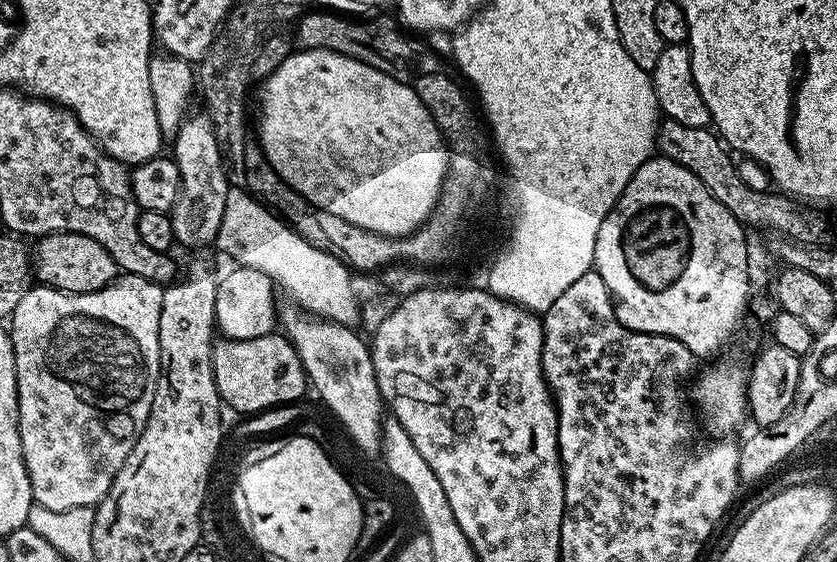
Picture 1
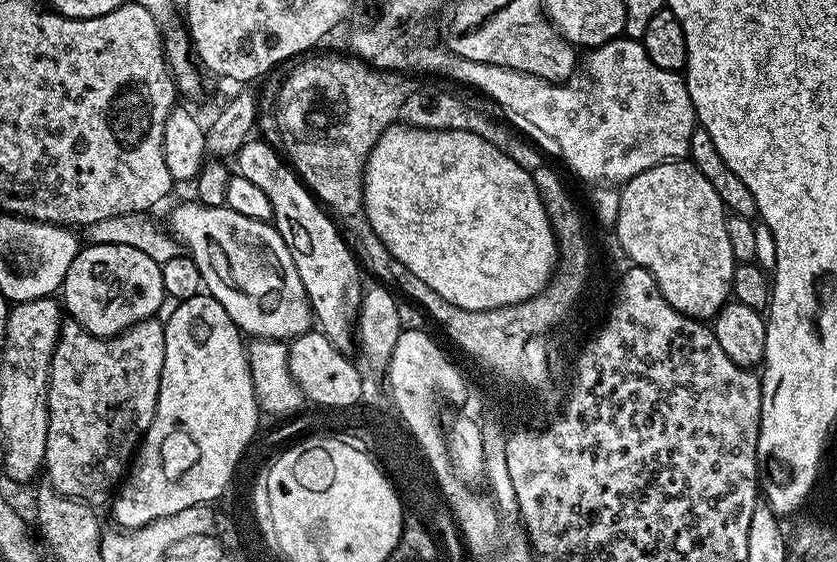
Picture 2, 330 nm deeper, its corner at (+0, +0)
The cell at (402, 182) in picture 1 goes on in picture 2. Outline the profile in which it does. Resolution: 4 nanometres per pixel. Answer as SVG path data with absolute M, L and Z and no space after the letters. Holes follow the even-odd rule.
M403 122L391 124L372 147L368 164L364 168L364 216L370 222L370 226L374 226L374 234L382 238L386 250L394 254L402 268L410 270L414 278L422 278L422 282L426 282L426 285L442 299L461 307L462 310L482 311L526 302L547 287L558 264L556 235L531 171L518 166L514 158L498 150L498 146L486 142L486 138L461 128L414 128Z

